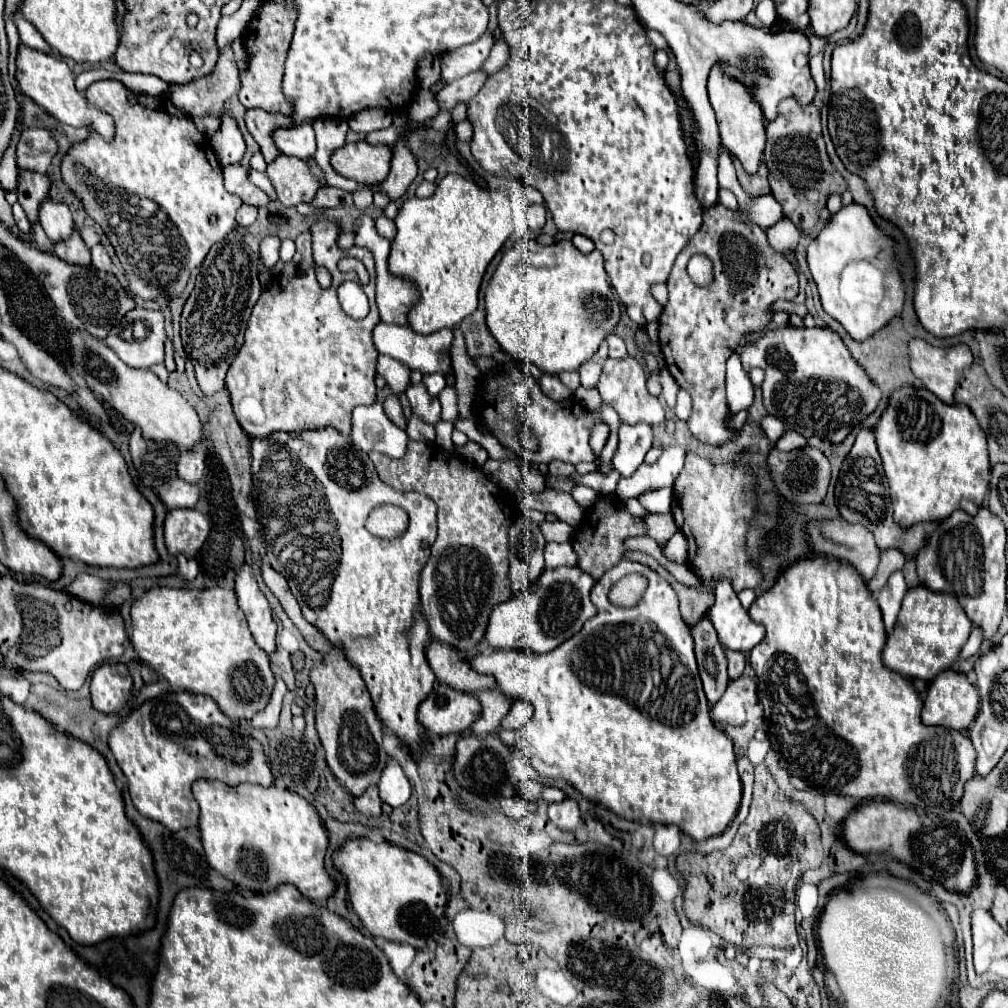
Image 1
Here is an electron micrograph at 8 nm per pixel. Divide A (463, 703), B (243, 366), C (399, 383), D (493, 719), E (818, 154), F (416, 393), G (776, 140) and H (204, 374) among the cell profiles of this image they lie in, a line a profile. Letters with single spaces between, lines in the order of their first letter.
A
B
C
D
E G
F
H

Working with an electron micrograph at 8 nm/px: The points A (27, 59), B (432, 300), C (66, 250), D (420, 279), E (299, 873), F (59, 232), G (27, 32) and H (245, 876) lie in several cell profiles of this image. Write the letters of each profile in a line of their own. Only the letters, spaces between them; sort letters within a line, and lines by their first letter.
A
B D
C
E H
F
G

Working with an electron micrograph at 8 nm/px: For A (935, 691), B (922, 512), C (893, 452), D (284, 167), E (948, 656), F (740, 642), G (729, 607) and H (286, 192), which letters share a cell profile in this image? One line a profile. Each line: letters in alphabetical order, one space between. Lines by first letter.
A
B C
D H
E
F G

